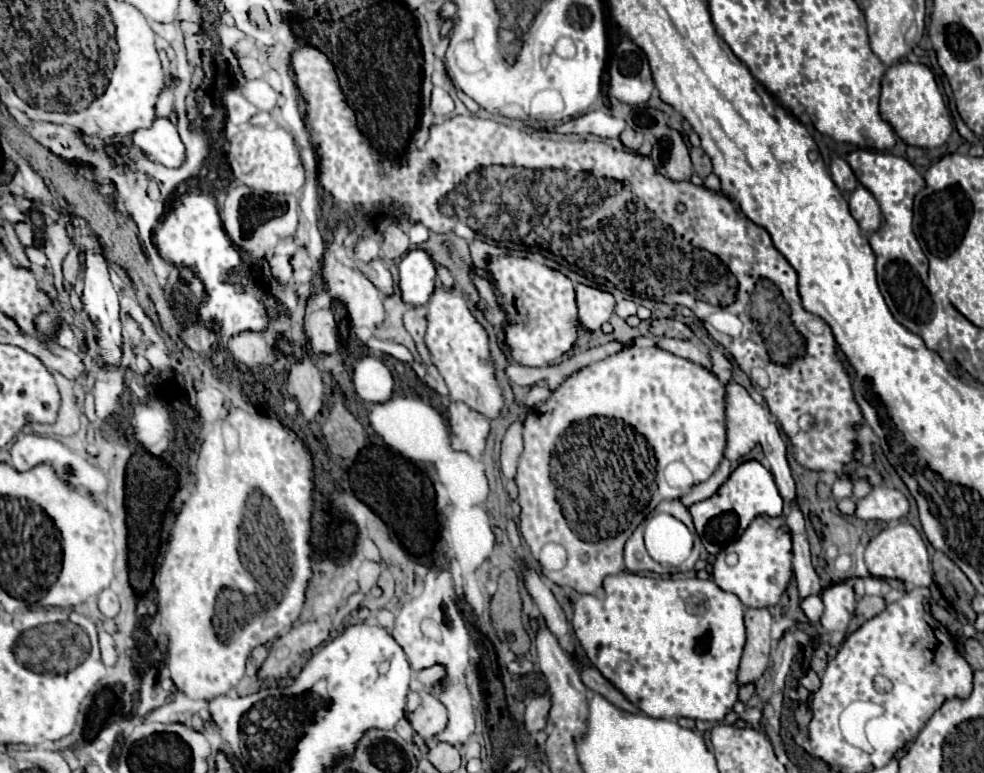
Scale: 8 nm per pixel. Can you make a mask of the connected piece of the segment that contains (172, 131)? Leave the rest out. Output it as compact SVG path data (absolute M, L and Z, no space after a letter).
M156 118L148 130L138 130L134 134L134 146L150 160L156 160L168 168L180 168L186 160L186 150L176 126L164 118Z

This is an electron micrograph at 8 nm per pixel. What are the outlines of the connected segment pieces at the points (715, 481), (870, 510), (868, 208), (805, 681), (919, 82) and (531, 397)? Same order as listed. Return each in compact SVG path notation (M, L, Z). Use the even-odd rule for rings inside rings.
M722 460L722 464L718 466L718 470L716 470L706 482L696 484L686 496L680 498L682 504L684 504L684 506L692 506L692 504L696 504L696 502L700 502L700 500L706 500L706 498L714 496L714 492L730 478L730 472L732 472L730 460Z
M876 486L866 498L856 500L856 516L866 522L900 520L908 514L908 510L910 510L910 504L906 496L900 490L890 486Z
M858 184L848 196L848 206L850 206L850 212L862 230L866 230L866 232L878 230L878 226L882 222L880 206L868 188Z
M808 670L808 672L802 676L800 684L802 684L806 690L810 690L810 692L816 692L816 690L820 688L820 678L818 678L818 674L816 674L814 670Z
M898 62L886 70L886 74L882 76L880 112L884 120L892 124L896 134L910 146L936 148L936 146L942 146L952 132L950 112L944 104L938 81L930 72L930 68L924 64Z
M534 386L534 388L530 390L530 394L526 396L526 406L528 406L528 408L534 408L536 404L544 402L548 396L550 396L550 390L548 390L548 388L544 388L544 386Z

